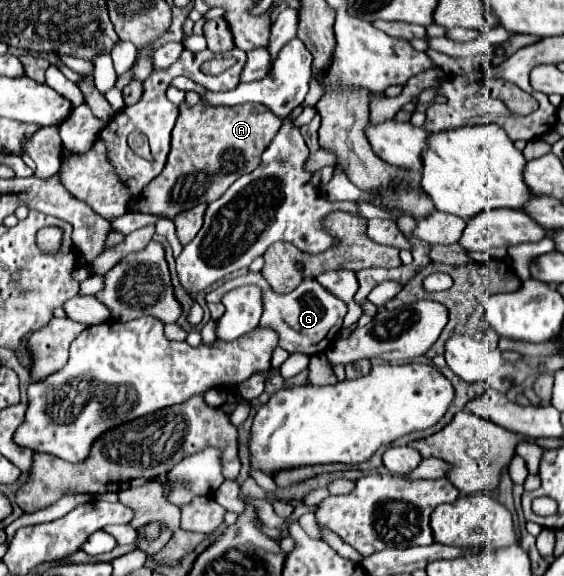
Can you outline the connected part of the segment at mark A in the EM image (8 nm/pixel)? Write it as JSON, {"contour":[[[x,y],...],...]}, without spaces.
{"contour":[[[199,98],[195,106],[179,104],[179,116],[171,133],[171,152],[163,172],[141,194],[139,212],[175,216],[199,202],[217,200],[239,176],[253,172],[263,150],[279,132],[281,118],[267,106],[245,102],[237,106],[209,106]]]}

